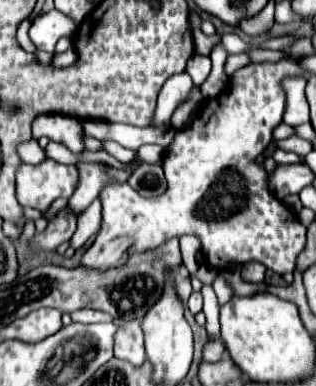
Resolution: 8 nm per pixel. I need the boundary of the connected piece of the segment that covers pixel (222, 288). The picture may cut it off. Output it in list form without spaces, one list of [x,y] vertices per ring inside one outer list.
[[[217,275],[217,279],[213,281],[213,289],[215,289],[215,293],[217,293],[217,299],[219,299],[219,305],[221,305],[221,307],[235,297],[235,291],[231,289],[229,281],[223,279],[221,275]]]

